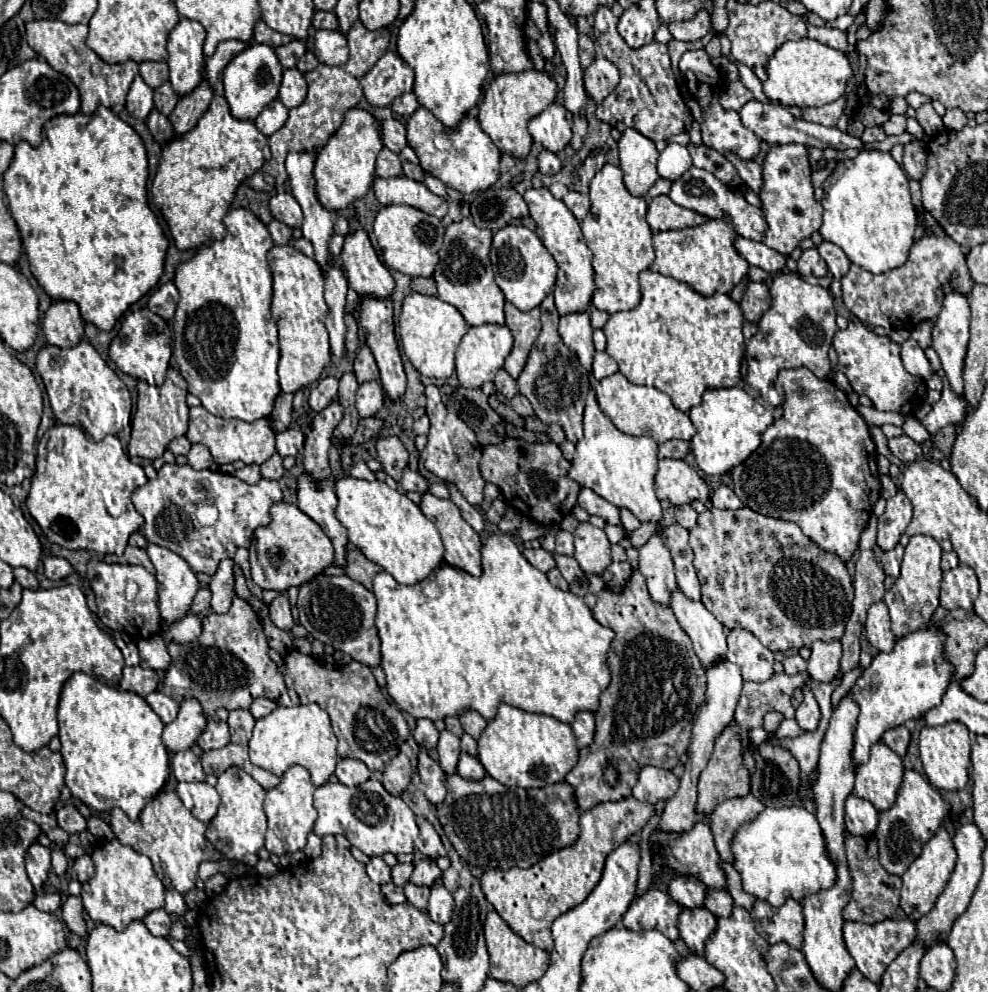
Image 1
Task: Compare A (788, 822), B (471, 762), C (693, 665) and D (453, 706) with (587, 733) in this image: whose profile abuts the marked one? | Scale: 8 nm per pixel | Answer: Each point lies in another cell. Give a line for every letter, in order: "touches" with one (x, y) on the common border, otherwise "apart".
A: apart
B: apart
C: touches (594, 733)
D: touches (579, 711)

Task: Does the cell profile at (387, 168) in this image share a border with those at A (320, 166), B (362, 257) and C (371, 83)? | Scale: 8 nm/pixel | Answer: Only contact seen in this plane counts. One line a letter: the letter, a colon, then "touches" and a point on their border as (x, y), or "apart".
A: touches (375, 160)
B: apart
C: apart

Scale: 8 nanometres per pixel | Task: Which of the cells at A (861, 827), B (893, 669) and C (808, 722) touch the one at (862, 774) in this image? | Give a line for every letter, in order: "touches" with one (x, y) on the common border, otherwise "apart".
A: touches (867, 800)
B: touches (868, 754)
C: apart

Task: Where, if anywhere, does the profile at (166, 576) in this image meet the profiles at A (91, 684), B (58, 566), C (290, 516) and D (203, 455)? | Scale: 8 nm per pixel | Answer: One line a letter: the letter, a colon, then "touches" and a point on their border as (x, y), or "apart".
A: apart
B: apart
C: apart
D: apart

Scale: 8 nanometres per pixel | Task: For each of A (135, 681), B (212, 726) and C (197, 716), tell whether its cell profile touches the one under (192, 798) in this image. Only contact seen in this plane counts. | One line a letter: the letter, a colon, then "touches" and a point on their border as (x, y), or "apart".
A: apart
B: apart
C: apart

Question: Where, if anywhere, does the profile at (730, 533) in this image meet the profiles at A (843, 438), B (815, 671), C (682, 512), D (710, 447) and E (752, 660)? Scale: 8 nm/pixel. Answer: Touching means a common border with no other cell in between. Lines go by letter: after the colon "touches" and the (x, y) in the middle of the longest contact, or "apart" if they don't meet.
A: touches (801, 532)
B: touches (823, 640)
C: touches (696, 523)
D: apart
E: touches (754, 635)

